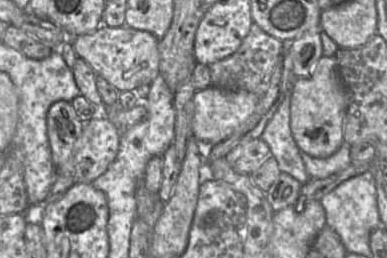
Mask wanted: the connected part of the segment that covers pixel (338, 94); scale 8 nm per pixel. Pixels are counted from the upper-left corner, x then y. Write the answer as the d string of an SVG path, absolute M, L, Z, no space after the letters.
M322 56L309 78L298 78L290 92L290 128L300 150L314 158L327 158L343 144L343 121L349 94L334 57Z

